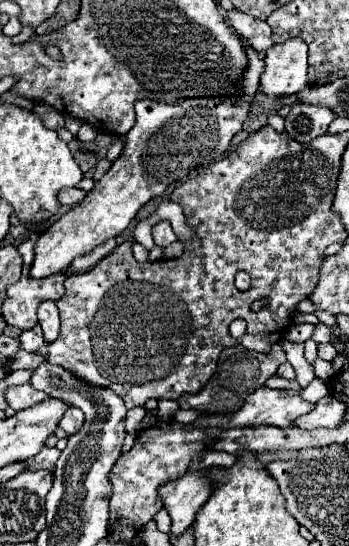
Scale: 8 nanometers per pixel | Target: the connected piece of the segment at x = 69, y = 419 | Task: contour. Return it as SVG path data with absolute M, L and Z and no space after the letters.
M71 406L71 408L65 412L65 416L61 418L59 426L65 430L65 434L67 434L67 436L73 436L73 434L77 434L77 432L81 430L83 422L85 422L85 416L83 416L83 412L81 412L79 408Z

